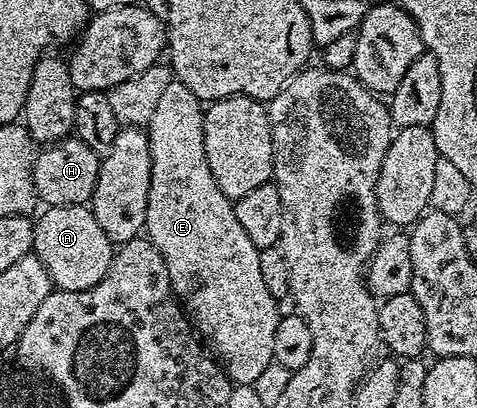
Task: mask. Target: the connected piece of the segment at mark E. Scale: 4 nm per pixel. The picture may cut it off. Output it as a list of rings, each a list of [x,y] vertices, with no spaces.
[[[176,79],[167,83],[167,88],[155,106],[155,115],[151,115],[147,126],[149,146],[151,147],[151,191],[147,195],[147,219],[145,220],[144,232],[153,242],[154,247],[163,255],[163,263],[167,263],[167,275],[171,279],[173,294],[181,302],[181,307],[185,310],[194,330],[199,334],[200,340],[215,354],[216,360],[234,386],[247,385],[251,387],[255,383],[255,379],[259,379],[259,374],[268,365],[274,364],[273,348],[275,347],[275,327],[279,320],[279,312],[277,313],[279,301],[278,298],[271,295],[271,291],[267,291],[266,285],[263,284],[263,278],[259,272],[261,250],[255,247],[255,243],[251,243],[251,239],[247,239],[243,226],[239,224],[239,219],[235,219],[233,201],[227,195],[223,195],[223,191],[219,191],[219,183],[215,183],[215,175],[211,175],[211,167],[207,164],[207,149],[203,147],[204,118],[205,109],[202,101],[185,84]]]

